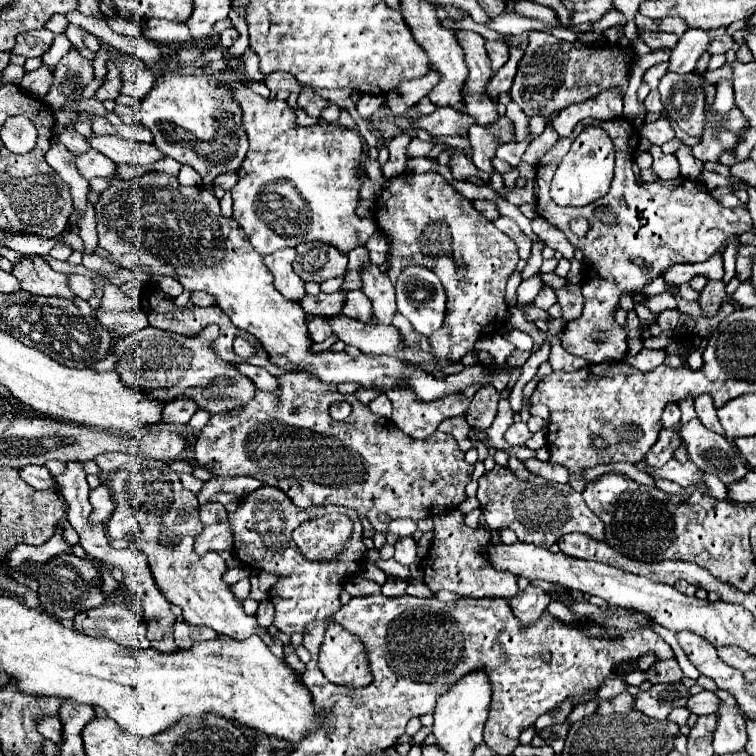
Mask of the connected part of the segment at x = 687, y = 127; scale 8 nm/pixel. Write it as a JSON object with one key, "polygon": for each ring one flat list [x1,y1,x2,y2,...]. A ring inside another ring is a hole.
{"polygon":[[668,72,658,86,666,116,676,120,678,126,690,136,702,136,704,132,704,94,700,78,702,76,696,76,696,72]]}

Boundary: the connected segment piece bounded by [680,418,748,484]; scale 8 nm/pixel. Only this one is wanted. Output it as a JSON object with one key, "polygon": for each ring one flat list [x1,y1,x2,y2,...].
{"polygon":[[698,418,682,424,682,440,688,444,690,460,708,474,718,476,724,484,742,480,748,474,748,464,742,460,738,448,712,430,704,428]]}

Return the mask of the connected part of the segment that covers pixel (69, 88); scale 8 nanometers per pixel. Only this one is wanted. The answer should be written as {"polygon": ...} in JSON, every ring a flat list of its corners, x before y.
{"polygon":[[70,48,58,66,54,68,54,82,52,90,44,96,44,102,58,110,68,100,82,94,82,90,88,86,88,82,94,78,92,62,86,60,78,48]]}

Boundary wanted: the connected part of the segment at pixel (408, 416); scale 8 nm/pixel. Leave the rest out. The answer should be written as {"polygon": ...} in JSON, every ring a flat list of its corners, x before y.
{"polygon":[[392,388,386,396,394,406,390,420,412,438,428,438,436,432,442,420,464,416,470,406,470,398,464,396,444,396,438,404,436,400,432,400,432,404,424,404,424,400,416,400,416,396,412,396,412,388]]}

